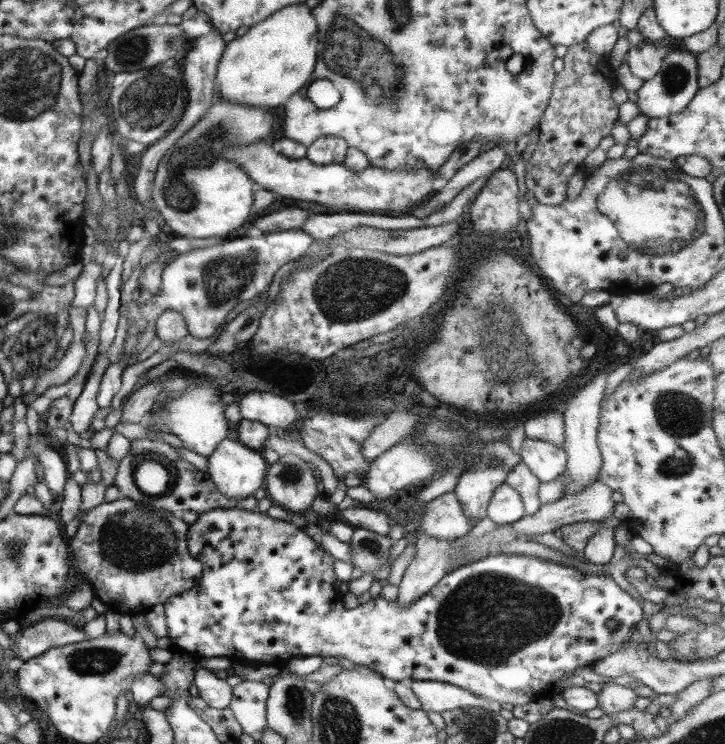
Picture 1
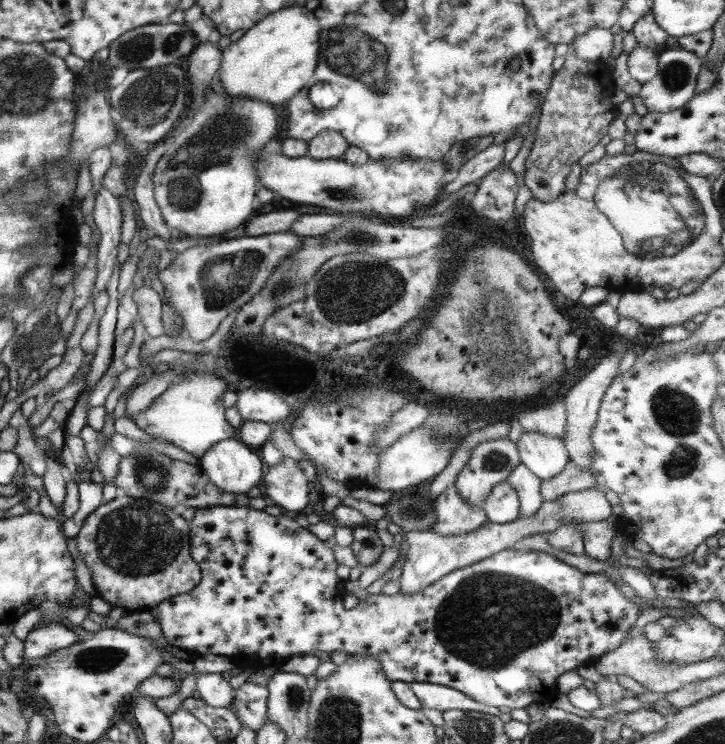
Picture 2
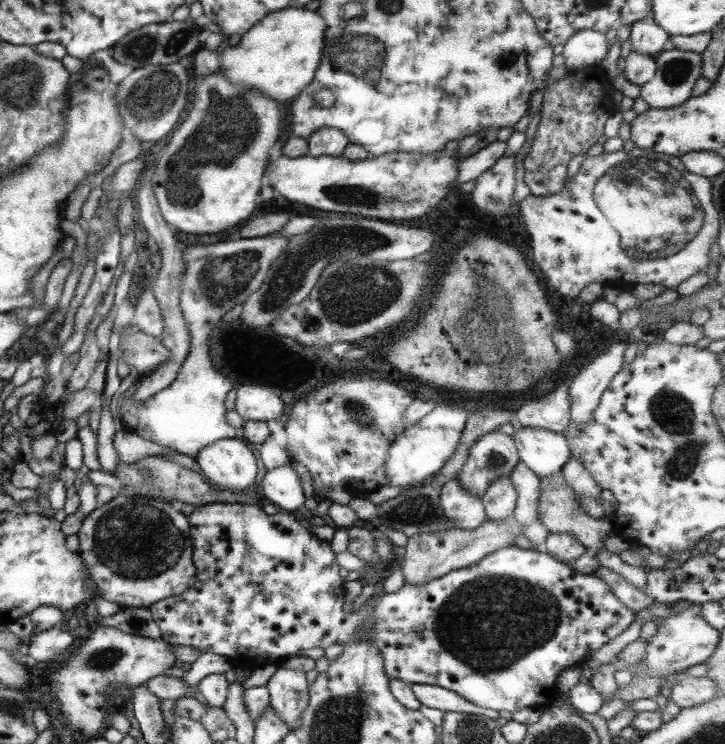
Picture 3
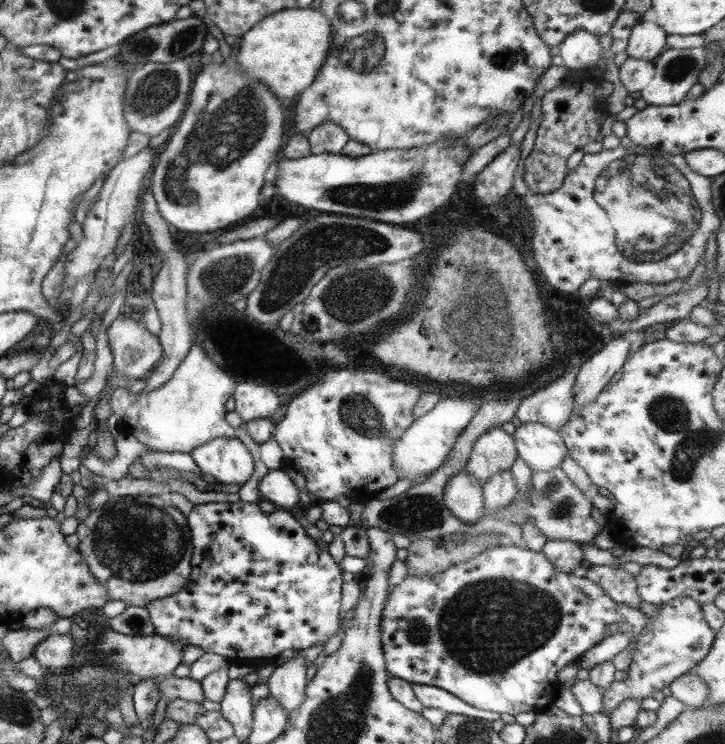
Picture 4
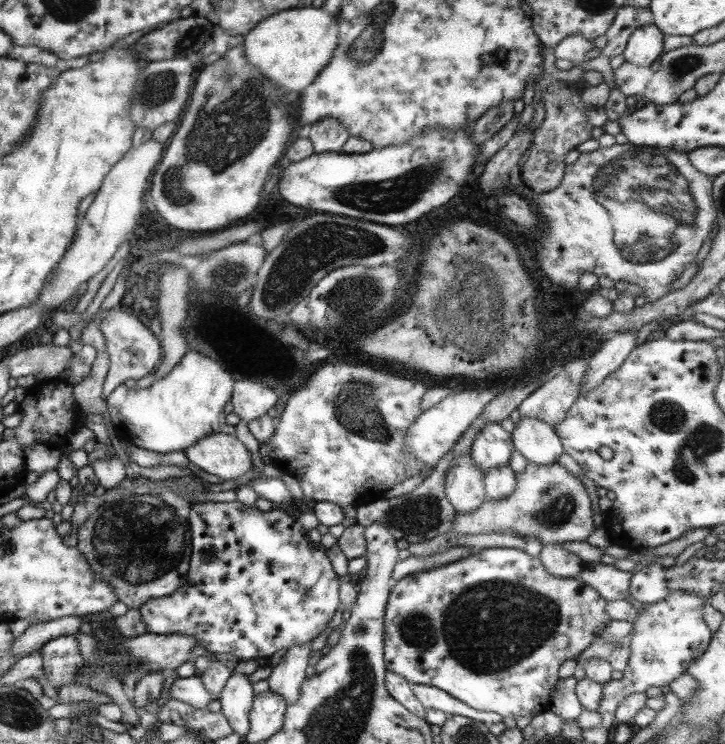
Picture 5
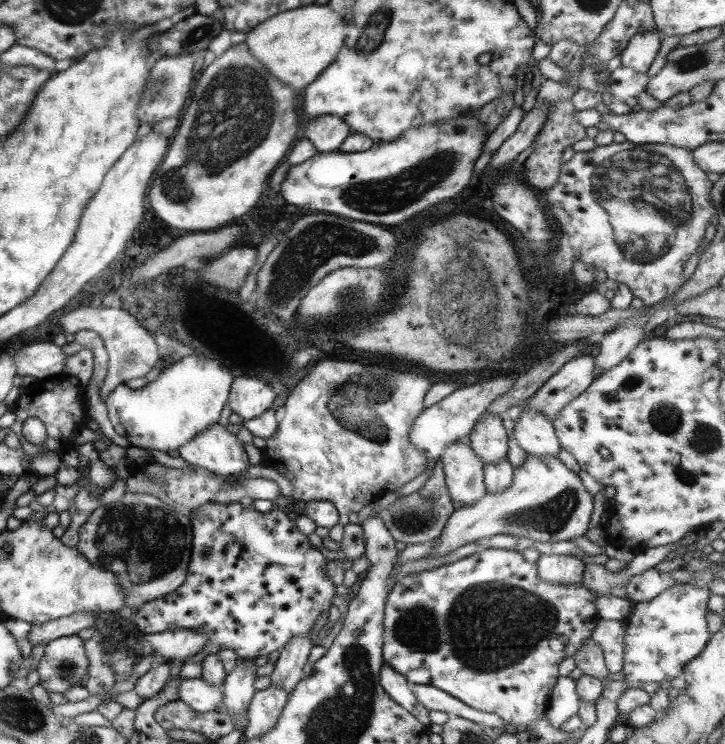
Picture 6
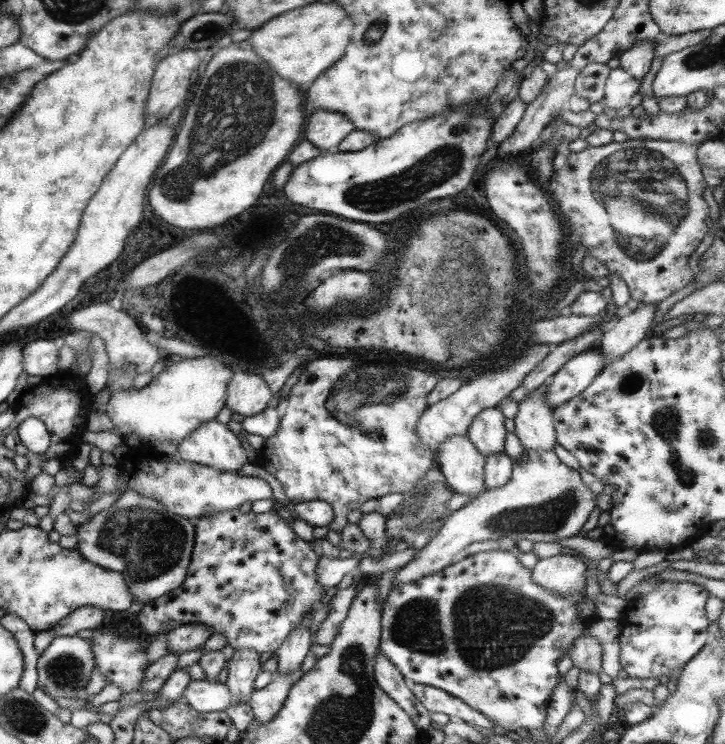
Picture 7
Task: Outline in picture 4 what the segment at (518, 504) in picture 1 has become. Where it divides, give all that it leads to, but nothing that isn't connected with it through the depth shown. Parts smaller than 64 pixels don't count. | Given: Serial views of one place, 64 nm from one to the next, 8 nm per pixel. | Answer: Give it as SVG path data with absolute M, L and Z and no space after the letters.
M510 469L492 474L482 486L485 509L496 511L503 508L518 494L516 482Z

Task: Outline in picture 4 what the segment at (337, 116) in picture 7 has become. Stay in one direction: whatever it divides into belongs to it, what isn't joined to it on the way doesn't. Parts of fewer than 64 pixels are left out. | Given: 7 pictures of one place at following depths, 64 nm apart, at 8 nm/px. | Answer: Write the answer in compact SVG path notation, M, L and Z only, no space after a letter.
M324 122L307 132L310 154L340 154L343 145L348 141L348 134L337 124Z

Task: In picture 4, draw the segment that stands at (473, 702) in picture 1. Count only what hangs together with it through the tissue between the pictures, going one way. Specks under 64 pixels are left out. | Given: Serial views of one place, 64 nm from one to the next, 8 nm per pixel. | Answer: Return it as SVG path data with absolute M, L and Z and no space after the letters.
M411 683L412 691L415 698L425 708L436 708L448 714L458 714L459 716L467 716L471 718L478 718L489 723L493 720L499 719L499 714L496 712L489 712L488 710L479 710L473 708L469 704L465 704L456 696L437 688L436 686L427 686L422 684Z

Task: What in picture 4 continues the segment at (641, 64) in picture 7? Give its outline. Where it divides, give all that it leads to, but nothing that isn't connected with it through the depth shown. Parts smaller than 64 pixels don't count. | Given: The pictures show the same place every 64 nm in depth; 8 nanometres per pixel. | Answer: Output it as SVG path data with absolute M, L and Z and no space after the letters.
M641 20L630 32L625 54L635 60L653 62L665 46L667 34L655 23Z

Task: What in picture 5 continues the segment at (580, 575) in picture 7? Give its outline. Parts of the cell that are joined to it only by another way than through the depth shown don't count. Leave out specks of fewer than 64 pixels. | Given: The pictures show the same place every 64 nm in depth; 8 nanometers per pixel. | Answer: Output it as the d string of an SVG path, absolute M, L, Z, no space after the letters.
M559 544L543 545L538 556L543 570L555 578L576 578L585 565L573 553L559 547Z

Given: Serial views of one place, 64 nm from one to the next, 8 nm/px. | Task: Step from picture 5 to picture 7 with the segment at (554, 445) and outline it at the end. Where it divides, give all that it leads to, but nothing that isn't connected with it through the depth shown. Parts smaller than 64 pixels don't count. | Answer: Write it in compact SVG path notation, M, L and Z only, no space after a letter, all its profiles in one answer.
M543 382L529 391L519 403L513 419L513 434L524 447L552 451L556 443L552 412L545 402L549 382Z

